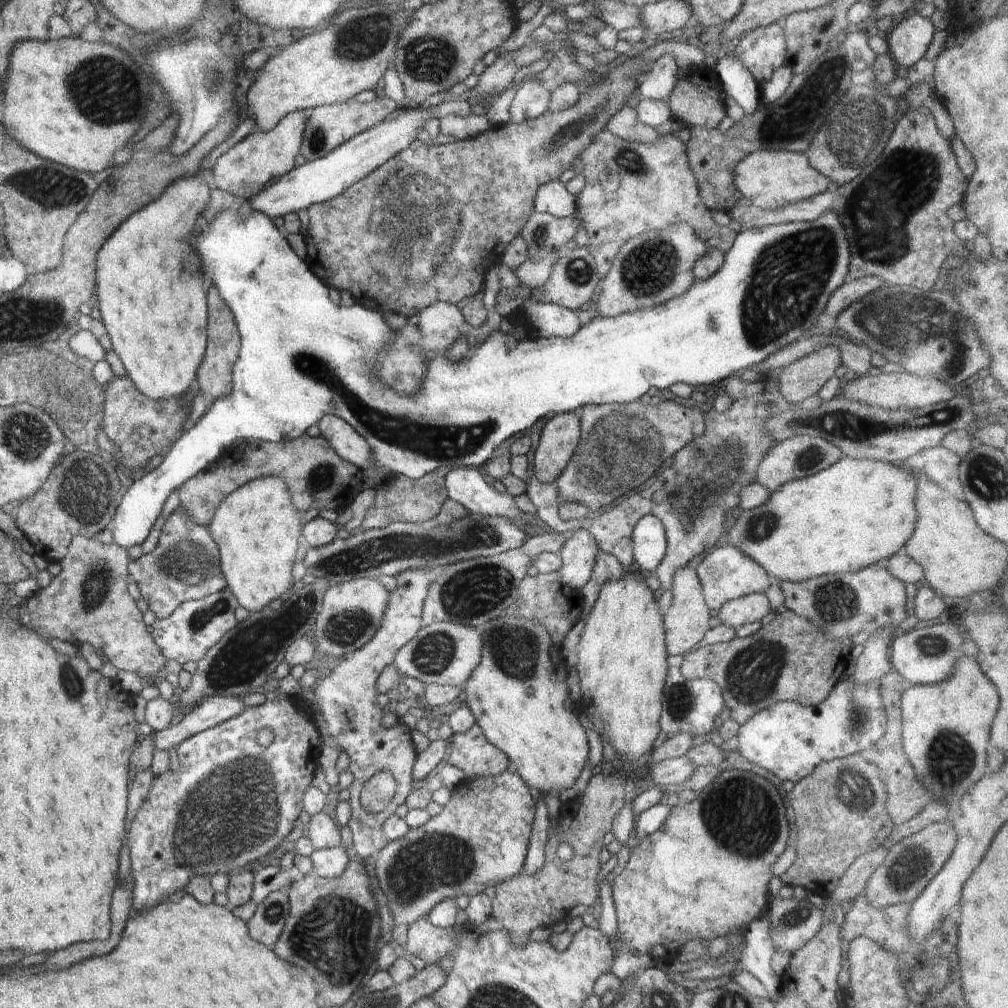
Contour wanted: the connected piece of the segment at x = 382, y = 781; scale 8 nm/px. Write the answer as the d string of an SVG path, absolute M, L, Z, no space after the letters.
M388 771L376 772L364 783L360 793L360 802L371 813L382 812L392 800L397 788L394 776Z

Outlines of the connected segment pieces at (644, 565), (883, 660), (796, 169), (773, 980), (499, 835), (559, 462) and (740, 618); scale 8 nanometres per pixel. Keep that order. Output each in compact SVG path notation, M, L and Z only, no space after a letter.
M646 515L640 518L632 530L634 563L642 573L654 573L662 562L667 549L666 530L660 518Z
M882 628L878 634L869 636L863 645L862 653L855 661L854 672L851 675L852 682L866 684L870 680L879 681L893 669L889 645L894 634L891 628Z
M758 150L758 152L752 152L752 154L744 156L744 158L736 164L733 177L734 186L736 186L738 192L742 194L743 201L752 203L760 210L776 210L776 208L786 206L786 204L790 204L790 202L798 202L800 200L806 200L806 198L812 198L826 191L826 188L828 188L831 183L829 178L826 178L823 174L820 174L820 172L810 166L810 161L807 156L792 150Z
M765 916L760 919L754 919L748 925L747 930L742 934L741 960L739 969L745 969L756 976L764 986L768 998L775 1003L780 998L781 977L772 969L772 956L775 948L770 936L770 920Z
M510 770L504 771L499 777L478 777L475 781L469 779L465 780L462 784L459 784L451 794L450 801L444 805L442 812L426 823L422 824L418 828L409 829L406 836L392 840L392 842L386 843L380 852L375 856L376 859L376 876L380 888L386 894L386 898L389 901L388 908L390 908L396 926L410 926L414 924L416 920L420 918L426 918L428 912L436 906L439 902L446 899L456 899L458 896L476 896L478 893L482 893L488 886L498 886L500 882L508 880L510 877L514 877L521 873L524 868L525 858L527 855L529 838L531 835L532 825L535 819L535 806L536 803L530 795L529 787L521 780L521 778L510 772Z
M576 412L556 413L545 422L534 456L536 478L554 483L575 454L580 439L580 416Z
M754 593L728 600L719 608L718 620L723 625L738 629L750 622L765 621L772 615L770 602L765 593Z

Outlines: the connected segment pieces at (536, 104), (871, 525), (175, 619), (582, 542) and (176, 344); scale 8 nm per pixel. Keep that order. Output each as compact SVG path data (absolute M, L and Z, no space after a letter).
M538 77L520 84L510 103L510 120L514 124L524 124L540 118L542 114L550 113L550 96L553 90L548 90Z
M843 456L830 466L826 470L821 470L812 477L802 478L798 480L790 480L776 492L770 494L770 498L766 500L766 504L758 506L758 508L752 508L752 510L744 510L732 526L728 533L728 542L732 546L736 546L742 554L746 554L748 558L752 558L758 566L762 566L766 570L766 574L771 576L775 582L790 581L790 582L804 582L816 576L822 576L822 574L836 574L836 572L852 572L856 573L871 564L876 564L878 560L882 558L890 558L894 556L896 552L903 549L904 544L907 544L908 538L912 536L914 528L916 526L916 520L918 520L918 514L916 514L916 506L914 506L914 500L916 500L916 488L918 488L918 480L916 480L916 474L912 470L906 470L906 468L900 468L894 464L888 464L888 462L882 462L877 460L854 460L854 458Z
M228 588L201 599L182 602L168 618L156 619L154 624L151 624L152 638L155 638L156 646L160 648L166 661L176 660L184 664L192 660L197 663L226 632L236 626L234 610L238 606L238 598Z
M578 529L569 534L560 552L562 584L580 592L590 580L600 550L596 538L588 530Z
M202 175L176 178L167 185L160 198L145 205L146 208L140 209L138 213L131 214L107 238L100 249L99 258L96 258L96 296L102 324L108 332L114 352L120 356L135 387L150 399L164 401L186 394L196 380L197 370L205 354L208 338L207 292L202 286L204 282L200 272L184 268L182 260L198 260L196 254L190 252L192 246L186 242L208 202L210 189Z

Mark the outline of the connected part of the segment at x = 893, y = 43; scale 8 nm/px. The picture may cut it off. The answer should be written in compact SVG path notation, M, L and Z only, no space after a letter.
M914 10L898 19L890 29L888 53L896 65L910 68L926 54L934 33L936 30L931 19Z

